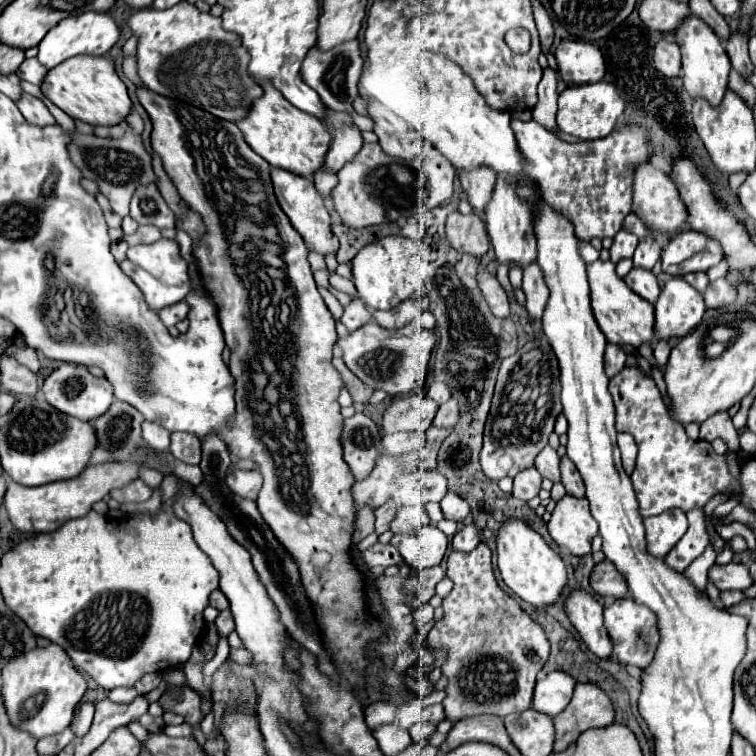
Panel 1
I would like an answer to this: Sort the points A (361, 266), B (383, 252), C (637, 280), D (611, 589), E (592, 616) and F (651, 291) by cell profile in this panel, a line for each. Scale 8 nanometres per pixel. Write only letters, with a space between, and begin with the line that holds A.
A B
C F
D
E

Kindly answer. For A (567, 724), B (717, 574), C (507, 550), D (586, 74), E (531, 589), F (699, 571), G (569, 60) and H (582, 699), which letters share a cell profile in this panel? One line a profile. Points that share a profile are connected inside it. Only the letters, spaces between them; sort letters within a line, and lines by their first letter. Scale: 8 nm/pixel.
A H
B
C E
D G
F

